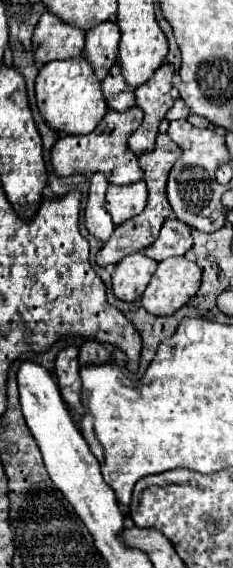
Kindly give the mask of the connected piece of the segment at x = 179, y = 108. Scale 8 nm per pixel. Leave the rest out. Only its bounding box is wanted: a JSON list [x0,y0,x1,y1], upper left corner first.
[167,99,189,121]

